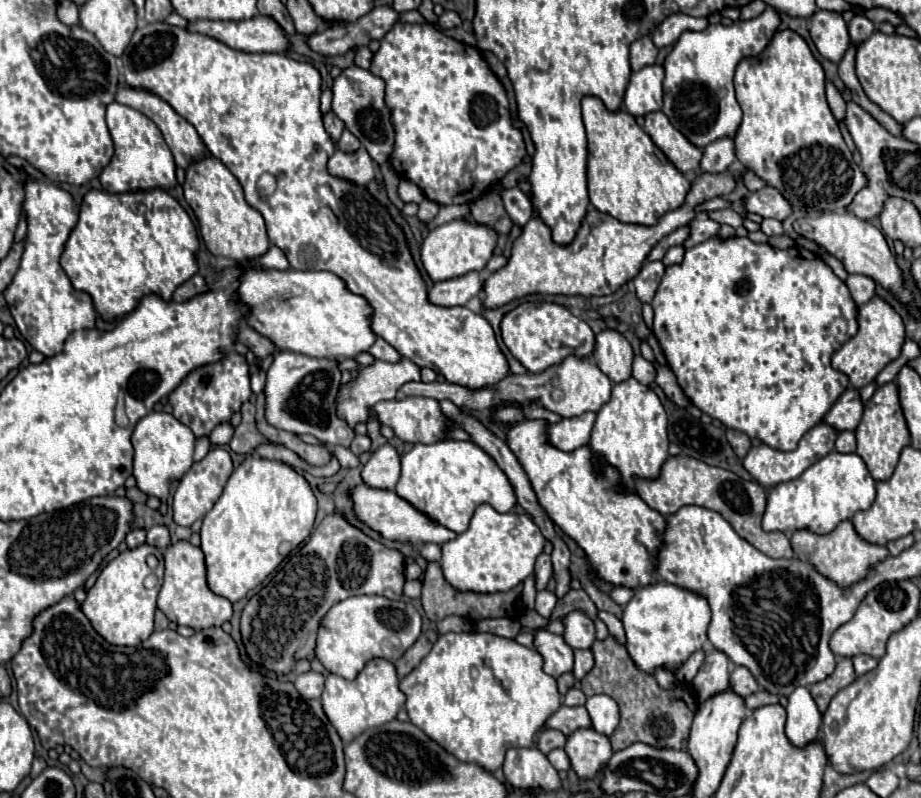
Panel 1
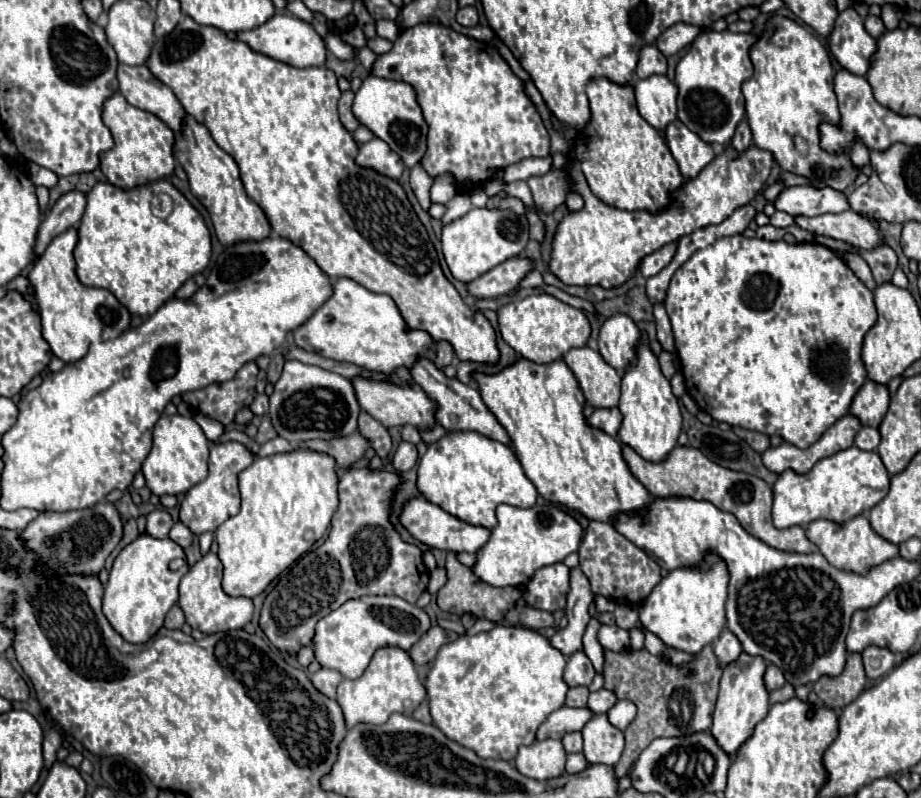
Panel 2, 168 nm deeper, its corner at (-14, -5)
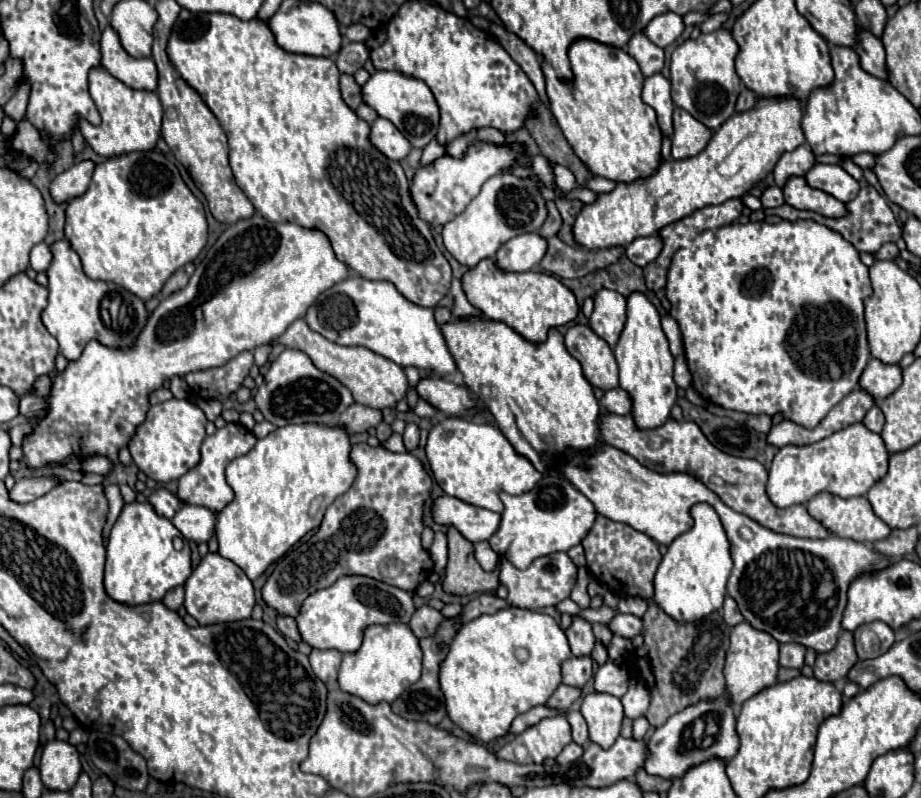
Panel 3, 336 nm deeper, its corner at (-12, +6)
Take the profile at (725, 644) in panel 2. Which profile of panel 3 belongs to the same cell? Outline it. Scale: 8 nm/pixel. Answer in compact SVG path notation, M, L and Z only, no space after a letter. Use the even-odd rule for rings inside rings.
M731 596L725 598L723 618L725 618L725 622L727 622L729 626L735 626L735 624L739 624L739 622L743 620L743 616L741 616L741 612L739 612L739 608L737 608L737 602L735 602Z

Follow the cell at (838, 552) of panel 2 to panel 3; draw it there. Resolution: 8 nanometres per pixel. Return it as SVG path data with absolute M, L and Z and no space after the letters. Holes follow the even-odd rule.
M821 492L815 498L811 498L809 502L811 502L811 504L807 504L809 514L815 520L819 520L831 534L835 534L839 538L851 538L851 540L861 542L861 544L873 544L877 540L883 540L891 532L891 528L873 512L873 508L865 496L841 498L841 496L835 496L831 492Z

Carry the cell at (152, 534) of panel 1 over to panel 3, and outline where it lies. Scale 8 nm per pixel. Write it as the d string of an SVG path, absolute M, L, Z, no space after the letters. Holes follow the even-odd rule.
M183 504L183 508L173 516L171 522L183 534L185 540L199 544L199 542L209 542L211 536L215 534L217 516L205 506Z

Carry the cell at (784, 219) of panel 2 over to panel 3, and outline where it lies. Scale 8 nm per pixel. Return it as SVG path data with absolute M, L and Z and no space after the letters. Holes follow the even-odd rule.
M771 186L771 188L765 188L763 194L761 194L761 204L763 208L777 208L783 204L783 192L779 186Z

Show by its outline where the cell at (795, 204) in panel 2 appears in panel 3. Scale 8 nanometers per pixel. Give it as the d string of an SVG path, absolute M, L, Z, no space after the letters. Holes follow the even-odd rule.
M815 164L805 174L805 178L807 178L809 186L829 192L831 196L835 196L841 202L853 200L853 196L857 196L857 192L859 192L859 182L851 174L847 174L841 166Z

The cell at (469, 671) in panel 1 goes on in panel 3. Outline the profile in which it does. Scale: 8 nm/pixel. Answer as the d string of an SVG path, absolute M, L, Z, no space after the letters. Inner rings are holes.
M515 606L497 610L495 614L483 614L467 622L459 630L445 662L441 664L439 678L447 700L447 714L467 734L483 742L505 736L507 734L505 728L509 728L509 724L517 714L523 714L529 708L545 704L545 700L549 700L549 696L561 684L561 662L571 656L573 654L565 632L549 614L523 610Z

